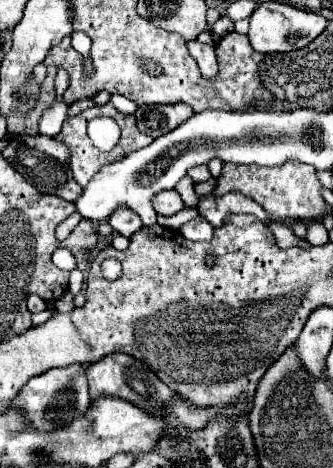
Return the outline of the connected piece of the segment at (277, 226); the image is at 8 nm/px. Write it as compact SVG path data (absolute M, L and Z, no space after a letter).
M269 218L269 230L273 232L273 236L275 236L275 240L277 240L277 246L279 246L281 250L295 248L295 246L299 246L299 248L309 248L309 242L297 238L297 236L293 234L291 226L289 226L289 224L281 224L281 220L277 220L277 218Z

